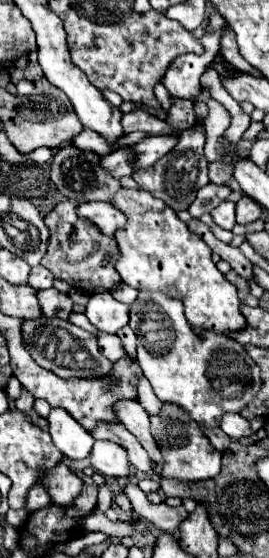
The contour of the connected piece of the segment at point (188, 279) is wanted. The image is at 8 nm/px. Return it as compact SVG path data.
M121 189L111 203L127 215L125 229L115 233L121 251L117 271L123 283L137 291L159 291L167 297L181 299L187 321L199 337L203 337L207 331L229 335L247 327L247 319L241 313L243 303L237 297L237 287L229 283L215 267L211 249L201 241L201 237L189 233L187 225L175 215L173 209L161 203L161 199L149 197L149 193L135 189Z

